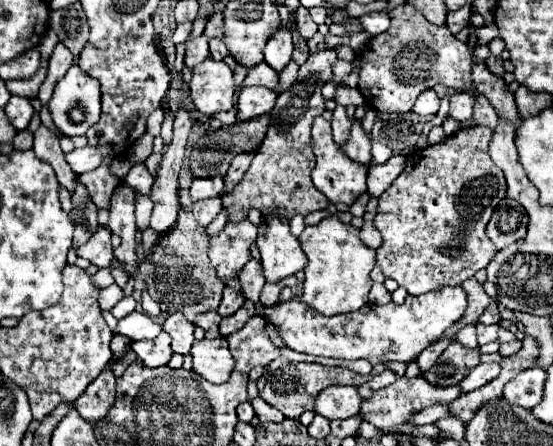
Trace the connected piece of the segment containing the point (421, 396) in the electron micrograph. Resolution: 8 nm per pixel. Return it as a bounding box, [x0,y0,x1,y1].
[361,375,461,429]

